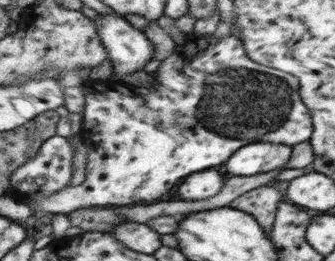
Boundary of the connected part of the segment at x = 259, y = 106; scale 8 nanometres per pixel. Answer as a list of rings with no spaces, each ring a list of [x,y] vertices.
[[[185,34],[153,76],[156,82],[153,88],[109,81],[82,85],[86,102],[79,133],[88,148],[85,180],[78,186],[67,186],[52,196],[31,201],[28,205],[31,210],[68,215],[76,208],[91,205],[131,206],[141,201],[155,201],[179,183],[181,177],[225,163],[247,143],[269,141],[294,146],[312,136],[312,117],[298,94],[298,79],[287,72],[251,61],[243,43],[236,37],[217,39],[213,34]]]

